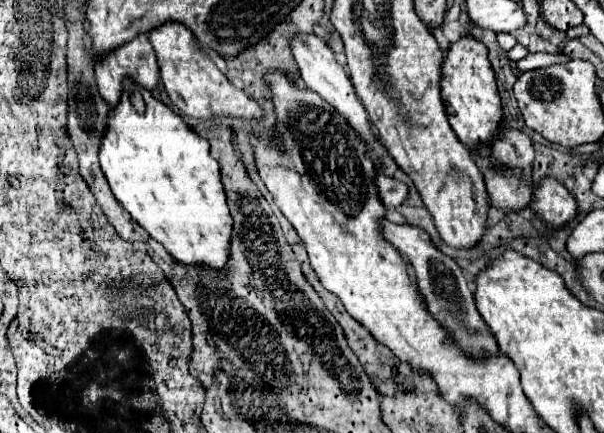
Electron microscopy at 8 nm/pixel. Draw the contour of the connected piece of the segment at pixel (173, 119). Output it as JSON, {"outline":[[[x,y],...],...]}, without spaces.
{"outline":[[[125,81],[123,97],[109,115],[109,129],[103,137],[99,153],[101,169],[109,181],[115,199],[127,209],[133,221],[141,229],[145,229],[151,239],[159,241],[165,247],[165,251],[179,263],[223,271],[229,259],[233,217],[229,213],[227,195],[221,183],[221,169],[219,163],[209,153],[207,139],[191,131],[181,117],[177,117],[165,103],[155,99],[143,87],[139,87],[139,91],[145,101],[145,113],[139,115],[131,103],[129,87],[133,87],[133,83]]]}

